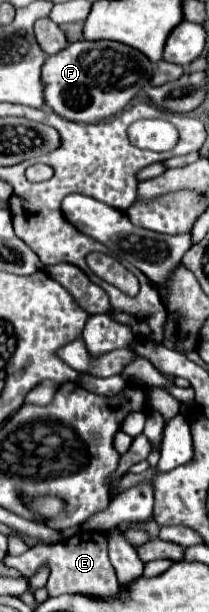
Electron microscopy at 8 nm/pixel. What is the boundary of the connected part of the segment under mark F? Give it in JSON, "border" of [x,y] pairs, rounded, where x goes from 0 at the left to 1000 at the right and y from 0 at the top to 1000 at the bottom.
{"border":[[[344,69],[201,105],[211,170],[316,196],[459,203],[584,183],[660,154],[670,137],[708,137],[727,111],[727,101],[689,88],[574,69]]]}

